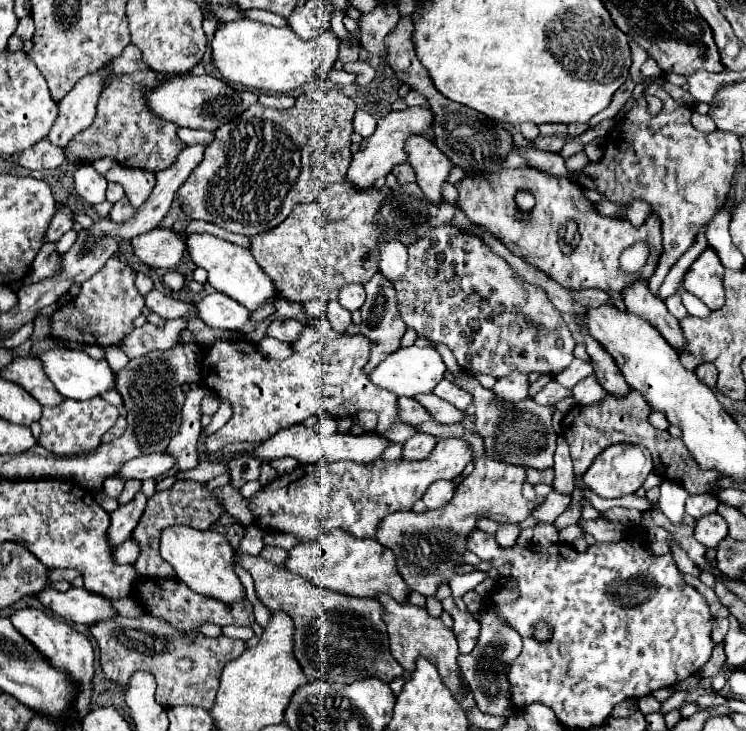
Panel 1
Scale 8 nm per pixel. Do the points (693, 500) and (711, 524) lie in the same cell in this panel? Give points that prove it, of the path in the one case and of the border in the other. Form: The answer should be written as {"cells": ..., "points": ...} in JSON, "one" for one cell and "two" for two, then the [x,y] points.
{"cells":"two","points":[[697,520],[701,519],[701,516],[706,516],[710,513],[717,512]]}

